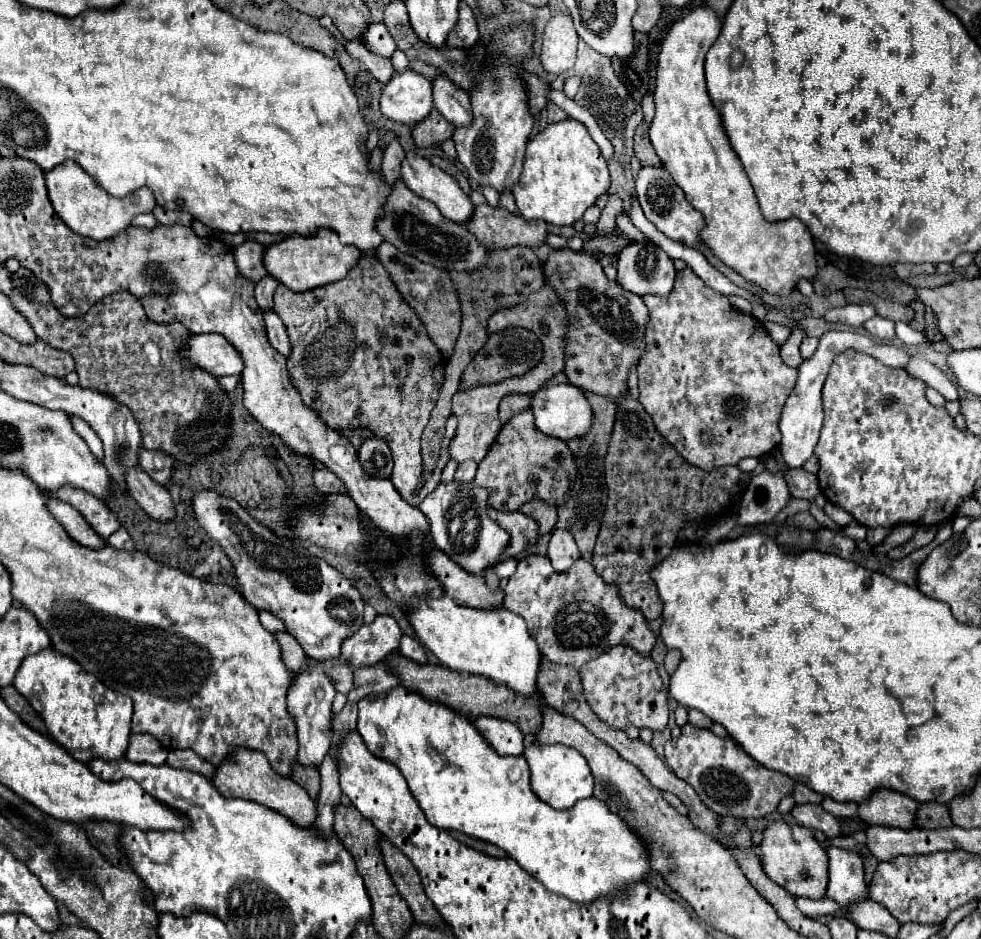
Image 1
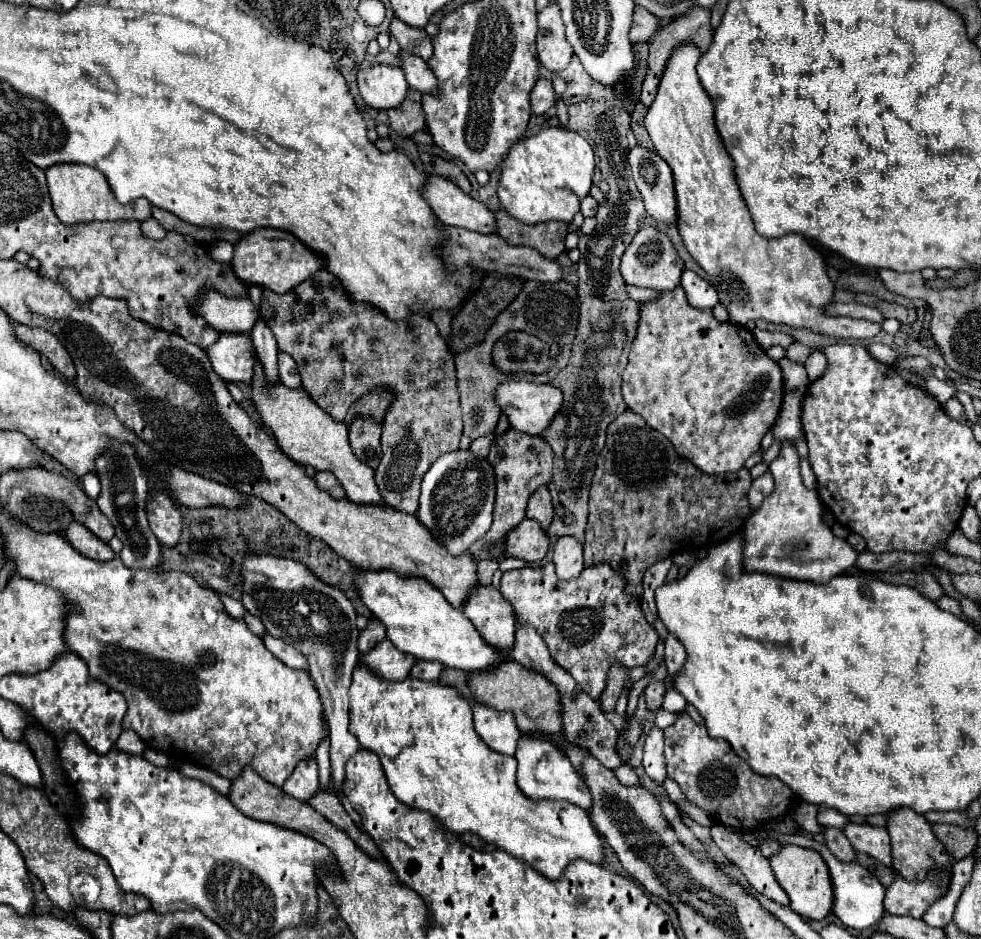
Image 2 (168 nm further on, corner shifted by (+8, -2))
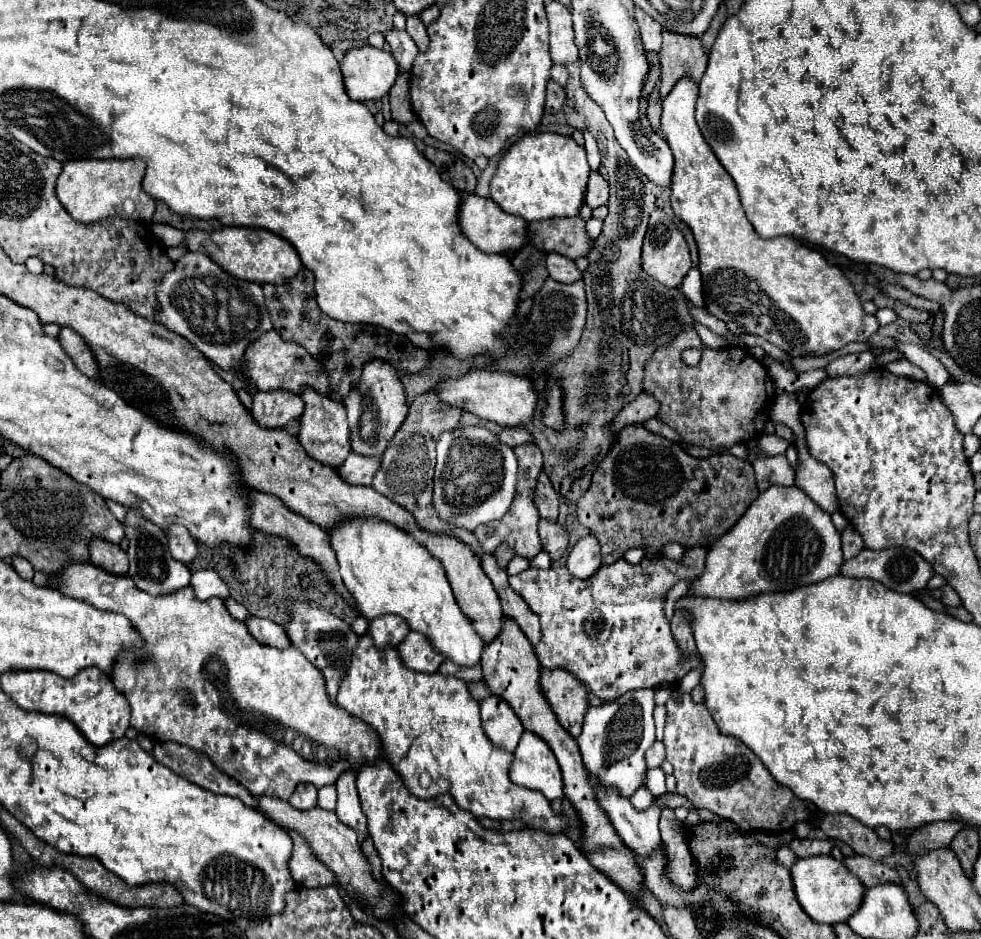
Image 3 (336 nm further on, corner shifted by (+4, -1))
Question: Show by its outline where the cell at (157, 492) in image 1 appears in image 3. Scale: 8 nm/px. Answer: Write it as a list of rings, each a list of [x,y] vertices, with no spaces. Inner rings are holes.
[[[171,526],[171,530],[167,530],[167,538],[171,556],[189,566],[197,556],[197,542],[191,538],[189,530],[183,526]]]

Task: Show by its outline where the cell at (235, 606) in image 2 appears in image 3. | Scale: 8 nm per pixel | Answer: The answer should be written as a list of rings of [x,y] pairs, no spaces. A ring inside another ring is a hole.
[[[197,570],[191,576],[189,586],[193,588],[195,596],[199,600],[209,600],[209,598],[229,598],[229,590],[227,586],[221,582],[221,578],[215,572],[207,572],[207,570]]]

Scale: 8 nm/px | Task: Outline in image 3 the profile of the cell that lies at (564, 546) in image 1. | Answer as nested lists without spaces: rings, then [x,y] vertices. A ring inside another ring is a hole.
[[[593,534],[581,538],[569,552],[567,568],[575,578],[591,578],[601,568],[599,542]]]

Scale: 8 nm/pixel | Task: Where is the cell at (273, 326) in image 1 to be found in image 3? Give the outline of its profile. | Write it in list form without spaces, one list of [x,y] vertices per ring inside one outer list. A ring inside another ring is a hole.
[[[305,390],[301,394],[301,398],[305,400],[305,412],[301,416],[301,428],[299,428],[299,442],[301,446],[307,450],[307,454],[315,460],[319,460],[325,466],[341,466],[347,458],[347,454],[351,452],[351,444],[349,444],[349,426],[347,426],[347,414],[345,414],[345,406],[339,402],[333,402],[327,396],[321,396],[315,390]]]

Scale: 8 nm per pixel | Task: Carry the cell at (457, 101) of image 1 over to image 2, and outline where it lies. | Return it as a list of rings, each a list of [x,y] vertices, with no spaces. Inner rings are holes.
[[[401,51],[399,57],[403,59],[403,73],[407,77],[409,87],[413,87],[415,91],[419,91],[423,95],[437,95],[439,93],[439,83],[435,79],[435,73],[429,71],[427,63],[421,57],[409,55],[405,51]]]

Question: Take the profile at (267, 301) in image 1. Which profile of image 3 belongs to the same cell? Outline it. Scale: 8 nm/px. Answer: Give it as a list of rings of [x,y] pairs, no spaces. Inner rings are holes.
[[[285,390],[257,392],[253,394],[251,416],[263,428],[283,428],[291,420],[297,420],[305,410],[301,396],[289,394]]]

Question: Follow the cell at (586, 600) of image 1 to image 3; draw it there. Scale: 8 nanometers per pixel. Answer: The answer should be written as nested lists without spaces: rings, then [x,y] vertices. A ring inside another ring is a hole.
[[[687,548],[683,558],[671,560],[663,554],[655,558],[645,558],[641,564],[627,564],[623,558],[611,566],[601,566],[595,576],[587,580],[577,580],[569,574],[565,566],[551,566],[549,570],[527,568],[515,576],[509,576],[511,588],[527,602],[527,606],[539,616],[541,622],[541,640],[535,646],[535,654],[543,668],[565,668],[575,674],[589,692],[599,696],[601,700],[617,700],[629,690],[637,688],[655,688],[659,684],[679,684],[681,678],[701,664],[699,654],[685,658],[681,662],[683,652],[679,650],[669,620],[665,618],[665,596],[673,584],[679,580],[695,580],[705,568],[705,548]]]

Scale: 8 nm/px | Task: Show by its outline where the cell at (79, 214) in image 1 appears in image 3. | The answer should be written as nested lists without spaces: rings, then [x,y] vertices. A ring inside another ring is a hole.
[[[71,160],[63,166],[57,180],[57,198],[65,210],[79,222],[97,222],[119,214],[137,222],[147,222],[153,216],[155,200],[143,190],[141,180],[145,162],[133,160]]]

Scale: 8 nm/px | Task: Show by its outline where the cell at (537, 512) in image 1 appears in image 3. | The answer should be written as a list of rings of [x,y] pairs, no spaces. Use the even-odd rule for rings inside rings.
[[[541,472],[539,478],[537,478],[534,500],[541,518],[551,522],[557,522],[559,500],[557,500],[557,492],[553,490],[551,480],[547,478],[545,472]]]

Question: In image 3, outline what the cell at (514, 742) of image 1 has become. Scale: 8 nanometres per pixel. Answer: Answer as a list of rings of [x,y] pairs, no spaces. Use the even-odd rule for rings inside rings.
[[[499,696],[485,698],[481,702],[481,718],[483,718],[483,730],[493,744],[509,752],[517,748],[517,742],[523,734],[523,724],[503,698]]]

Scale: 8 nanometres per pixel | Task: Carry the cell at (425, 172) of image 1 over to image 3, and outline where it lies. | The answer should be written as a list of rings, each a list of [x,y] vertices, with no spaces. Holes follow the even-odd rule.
[[[465,194],[461,210],[459,210],[459,224],[463,234],[483,252],[495,254],[515,254],[527,244],[527,222],[519,216],[505,214],[491,198],[481,198],[477,194]]]

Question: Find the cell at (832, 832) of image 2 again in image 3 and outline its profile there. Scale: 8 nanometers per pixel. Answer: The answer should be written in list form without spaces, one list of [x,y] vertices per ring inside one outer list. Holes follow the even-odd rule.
[[[851,856],[851,858],[845,858],[843,860],[845,866],[863,880],[865,886],[879,886],[881,882],[895,882],[901,886],[901,878],[897,874],[897,870],[885,866],[883,862],[875,862],[871,858],[865,858],[865,856]]]

